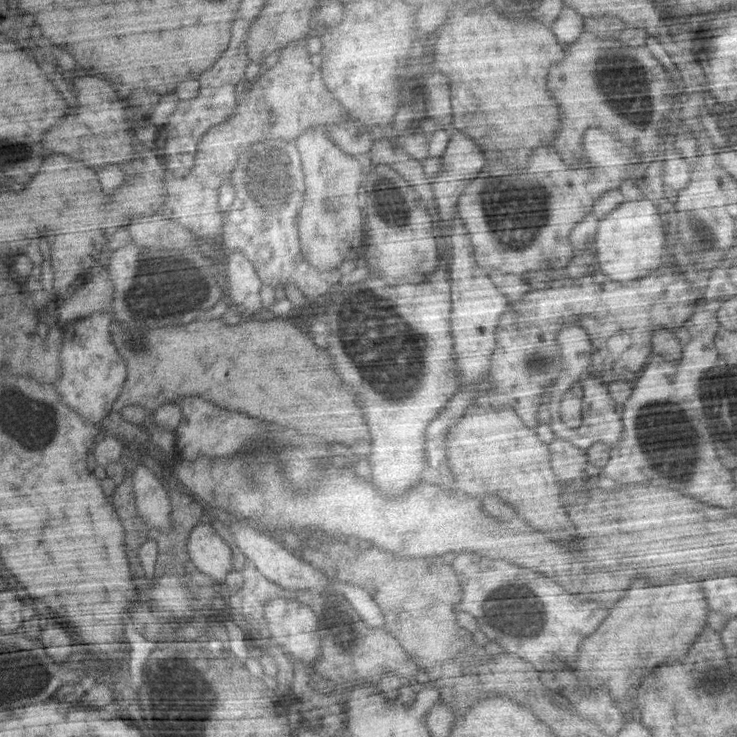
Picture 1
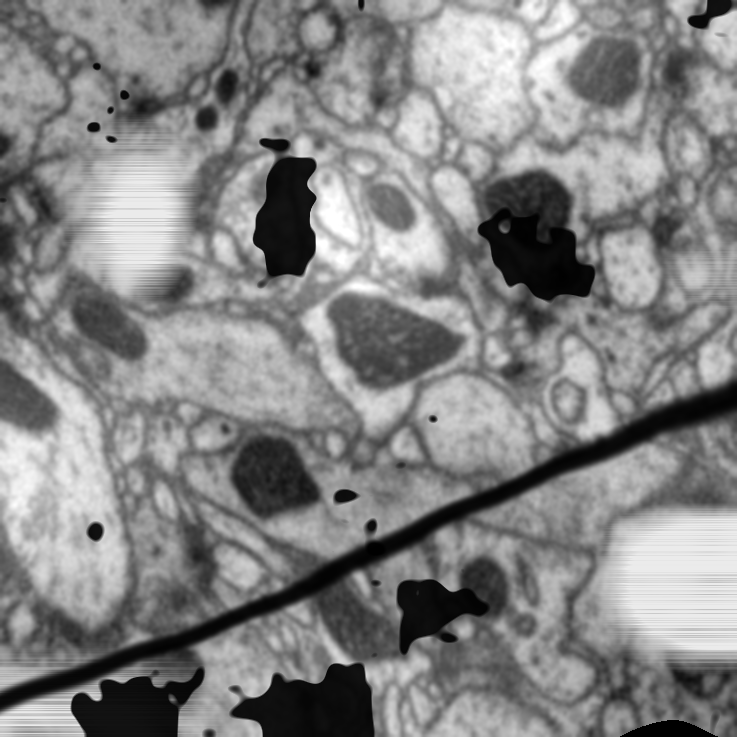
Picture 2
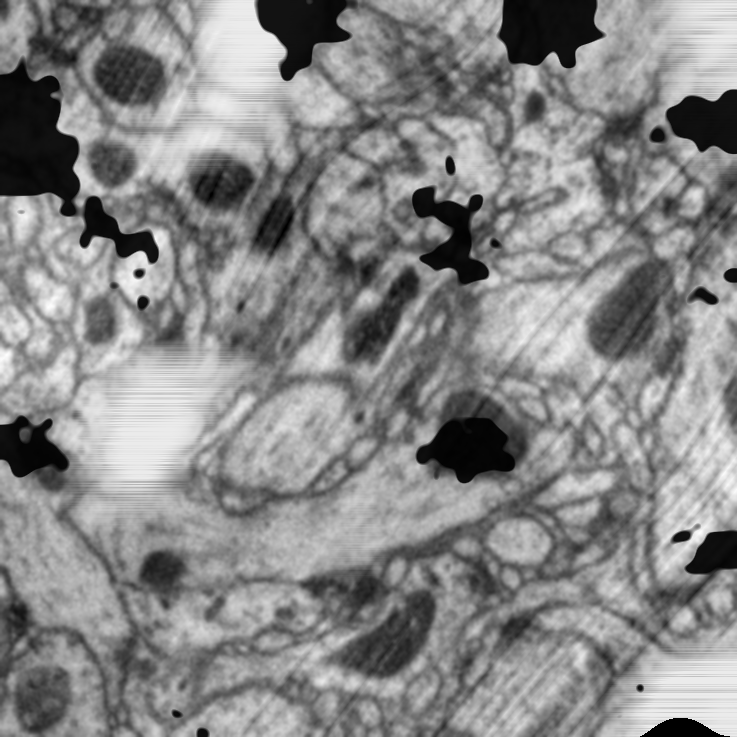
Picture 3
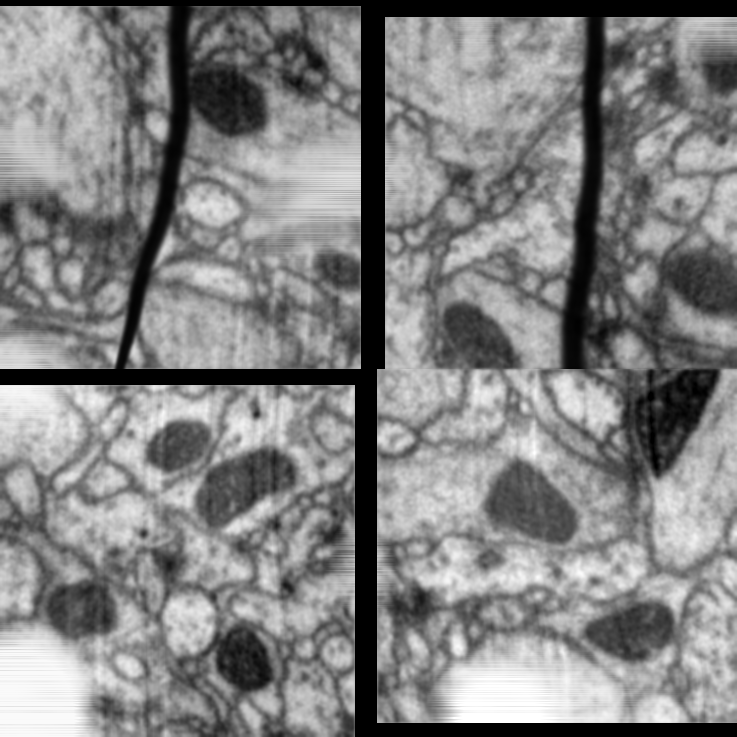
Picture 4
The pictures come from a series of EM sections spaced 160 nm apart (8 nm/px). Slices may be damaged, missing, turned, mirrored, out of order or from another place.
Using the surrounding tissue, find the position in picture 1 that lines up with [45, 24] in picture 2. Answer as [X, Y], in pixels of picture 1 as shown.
[28, 26]

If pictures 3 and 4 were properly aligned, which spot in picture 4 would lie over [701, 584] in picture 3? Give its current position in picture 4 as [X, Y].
[89, 269]

